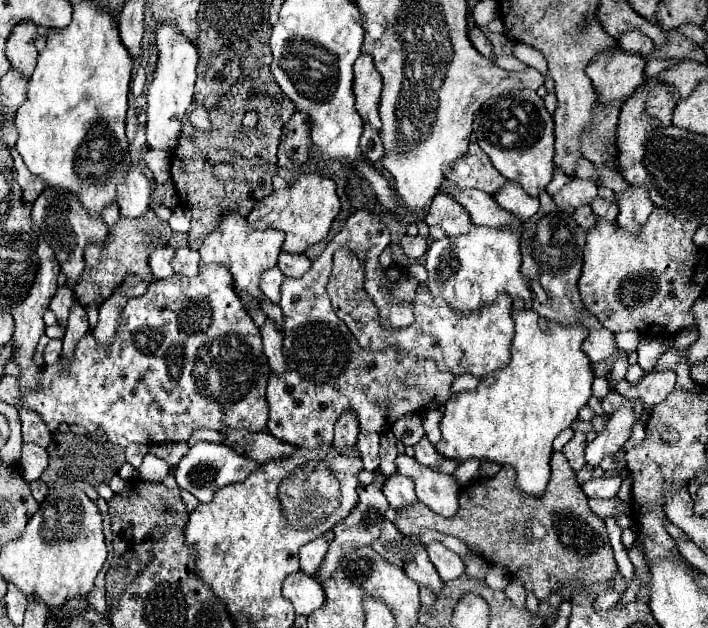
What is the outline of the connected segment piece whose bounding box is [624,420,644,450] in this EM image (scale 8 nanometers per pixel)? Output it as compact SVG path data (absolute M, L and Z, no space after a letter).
M638 420L638 422L634 424L632 436L630 436L630 438L628 438L628 442L624 444L624 450L630 450L630 448L638 446L642 440L644 440L644 428L642 428L642 424L640 424L640 420Z

